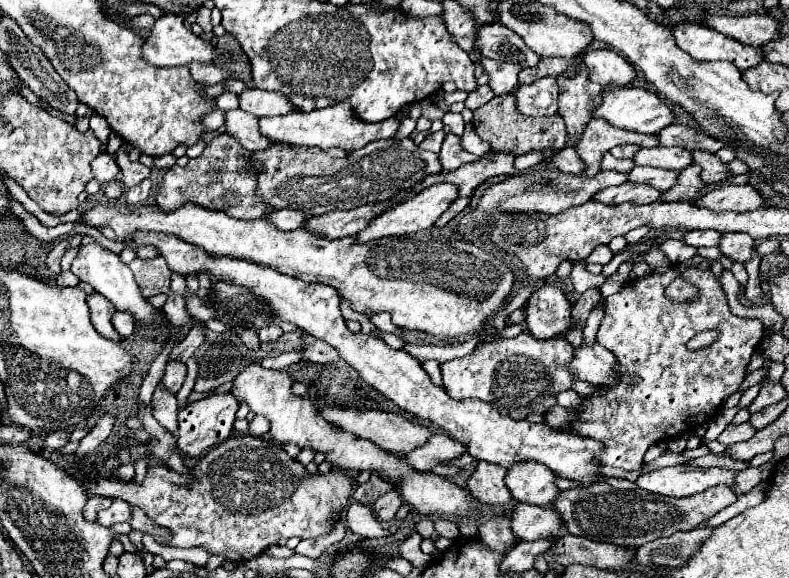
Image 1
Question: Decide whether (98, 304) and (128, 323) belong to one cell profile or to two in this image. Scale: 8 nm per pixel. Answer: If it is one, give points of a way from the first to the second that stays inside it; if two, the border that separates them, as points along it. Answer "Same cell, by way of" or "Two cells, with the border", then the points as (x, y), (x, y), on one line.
Two cells, with the border (117, 311), (113, 315), (111, 323), (114, 327), (114, 330), (116, 330), (116, 332), (122, 338)

